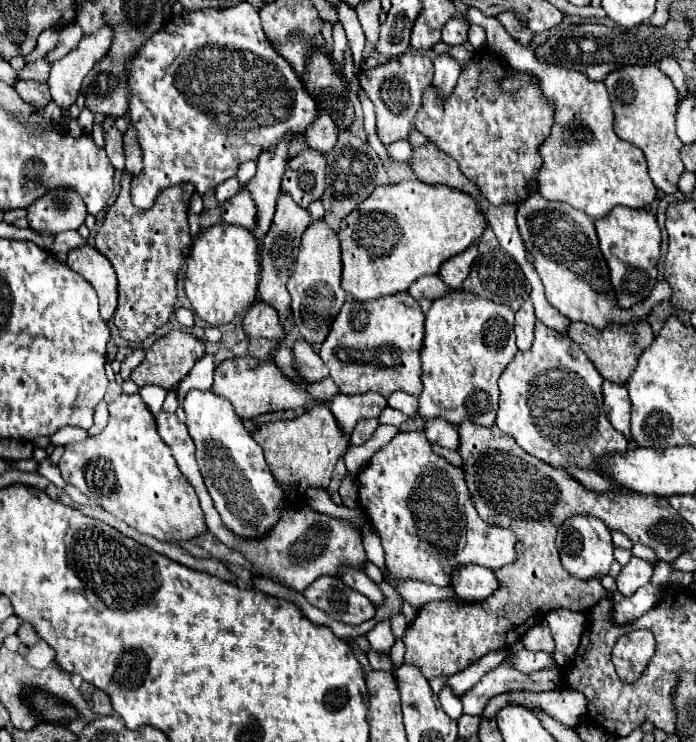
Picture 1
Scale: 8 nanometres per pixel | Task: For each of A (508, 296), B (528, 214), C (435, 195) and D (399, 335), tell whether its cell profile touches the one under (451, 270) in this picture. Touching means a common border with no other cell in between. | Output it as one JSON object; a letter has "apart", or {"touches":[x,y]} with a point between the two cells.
{"A":{"touches":[469,271]},"B":"apart","C":{"touches":[455,254]},"D":"apart"}

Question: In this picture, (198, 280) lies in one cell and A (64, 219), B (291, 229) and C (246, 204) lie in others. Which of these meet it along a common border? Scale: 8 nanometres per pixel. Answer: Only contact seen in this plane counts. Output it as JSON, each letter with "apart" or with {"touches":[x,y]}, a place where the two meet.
{"A":"apart","B":{"touches":[259,269]},"C":{"touches":[237,225]}}

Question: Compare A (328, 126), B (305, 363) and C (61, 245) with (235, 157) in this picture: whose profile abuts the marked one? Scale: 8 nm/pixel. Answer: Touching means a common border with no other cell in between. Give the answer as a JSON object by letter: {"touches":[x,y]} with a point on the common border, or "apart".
{"A":{"touches":[312,122]},"B":"apart","C":"apart"}

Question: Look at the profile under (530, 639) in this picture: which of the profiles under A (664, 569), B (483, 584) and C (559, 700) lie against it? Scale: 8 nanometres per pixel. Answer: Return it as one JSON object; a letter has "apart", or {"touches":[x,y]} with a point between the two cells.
{"A":"apart","B":"apart","C":"apart"}

